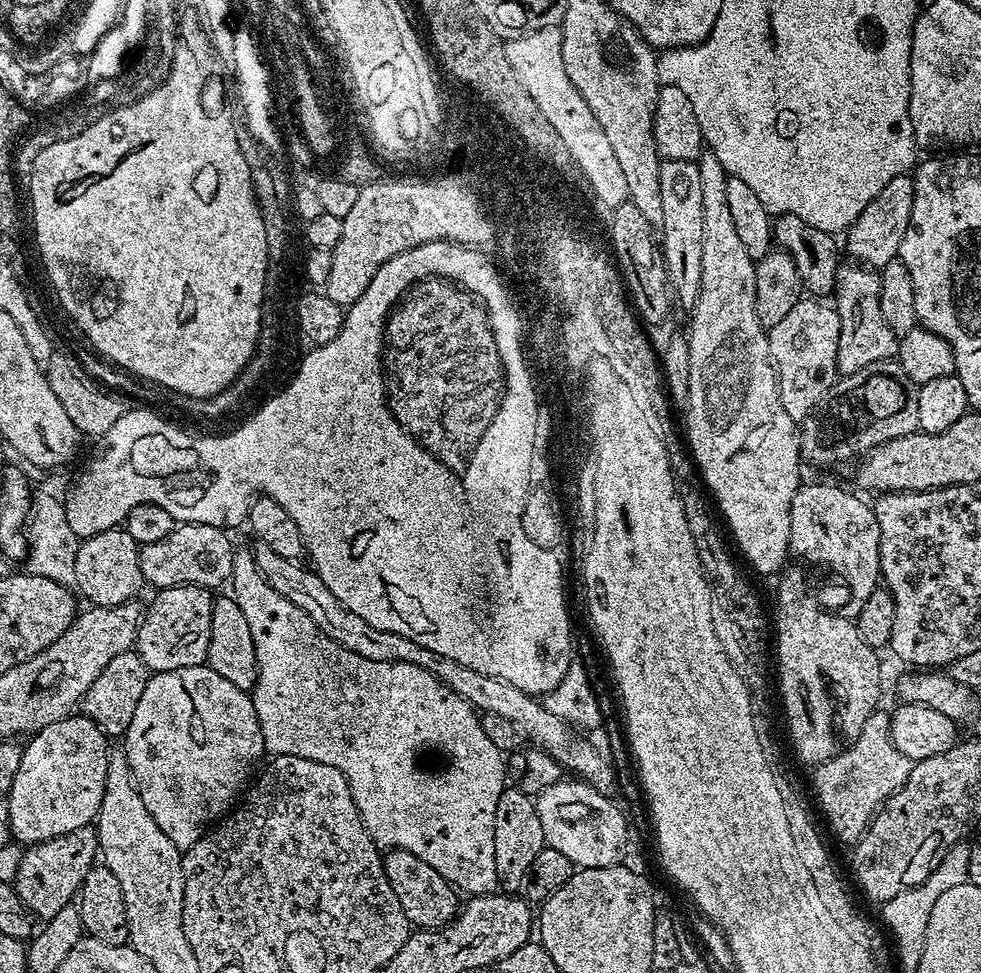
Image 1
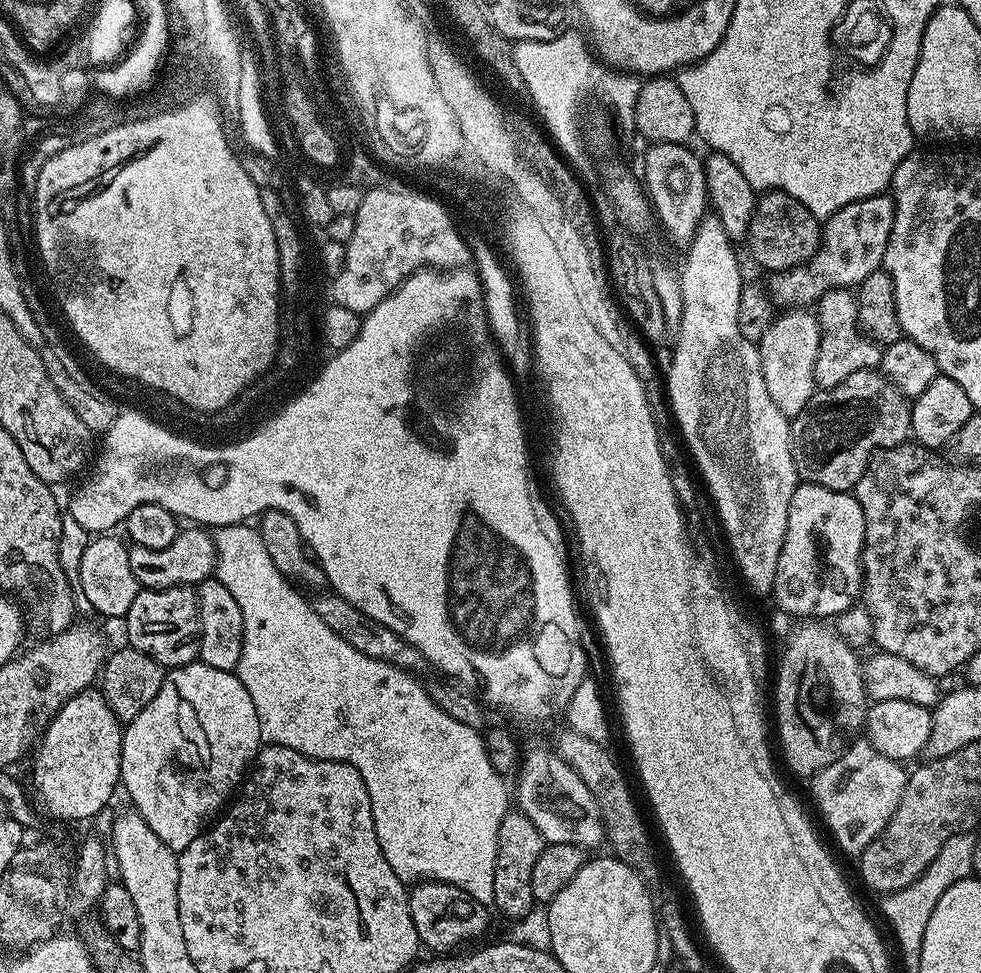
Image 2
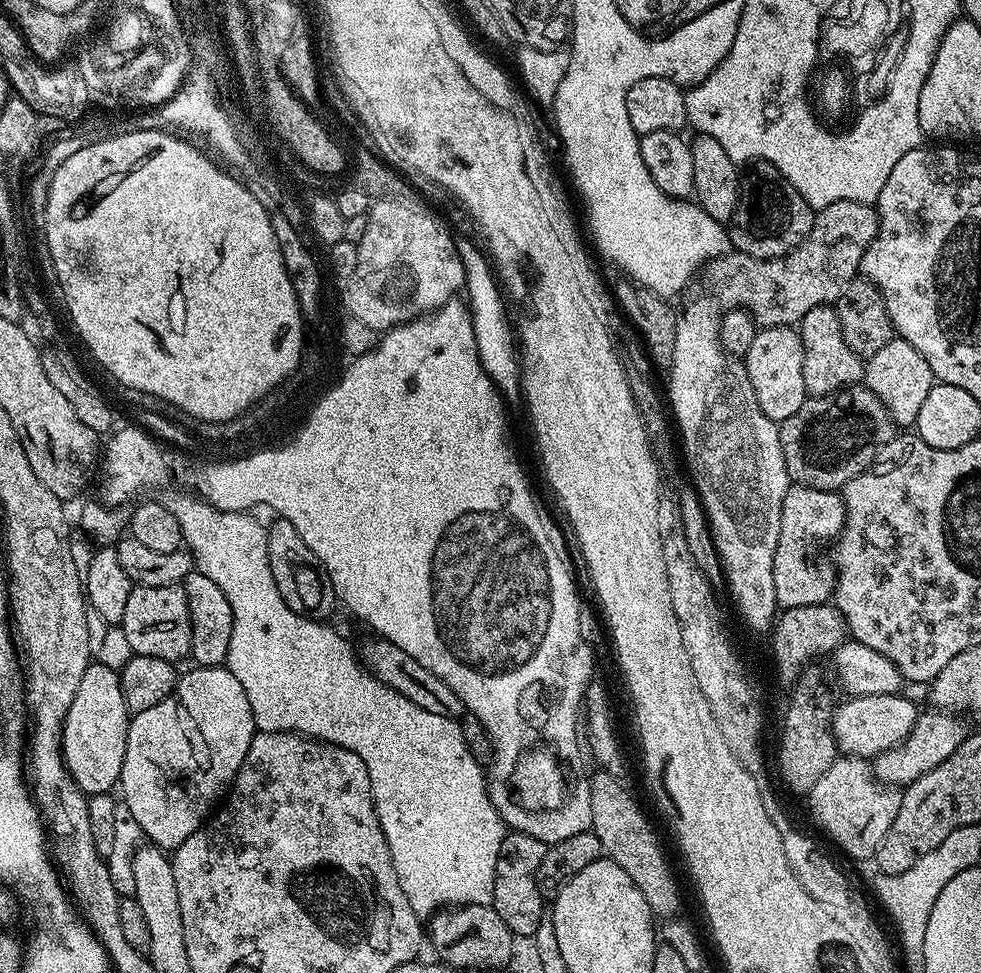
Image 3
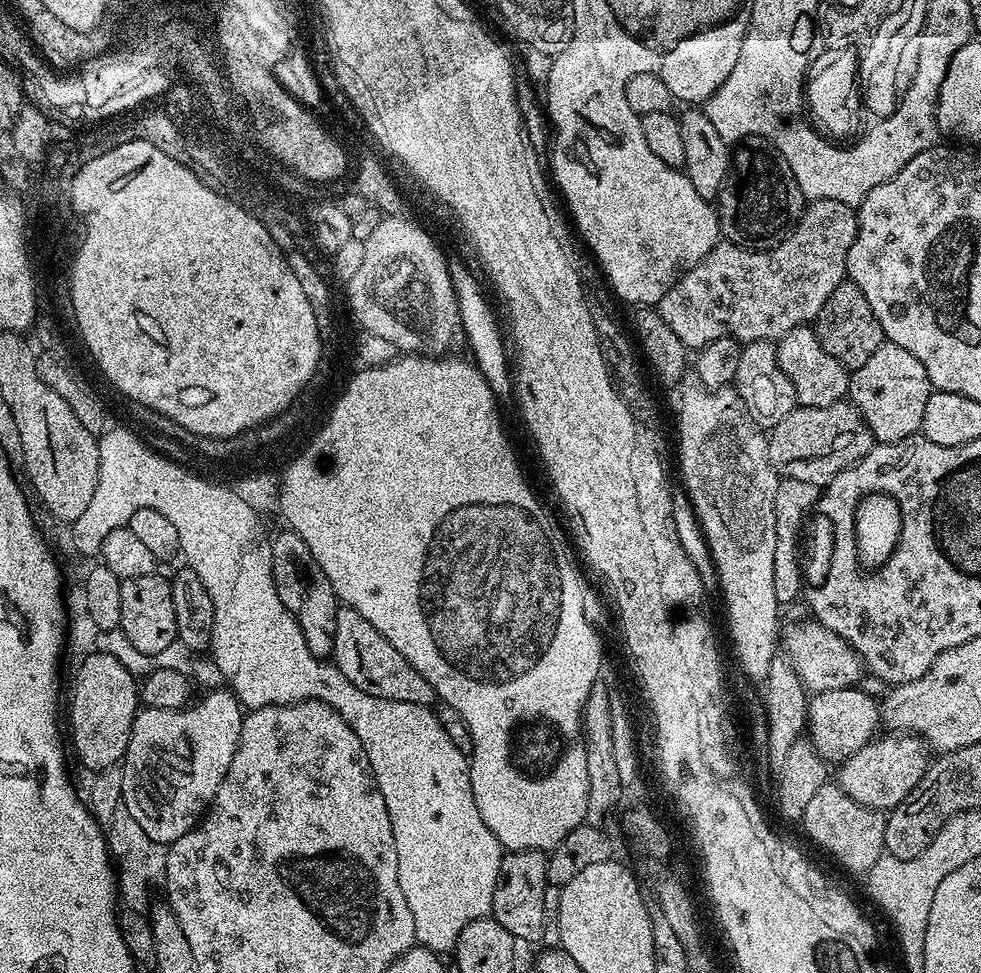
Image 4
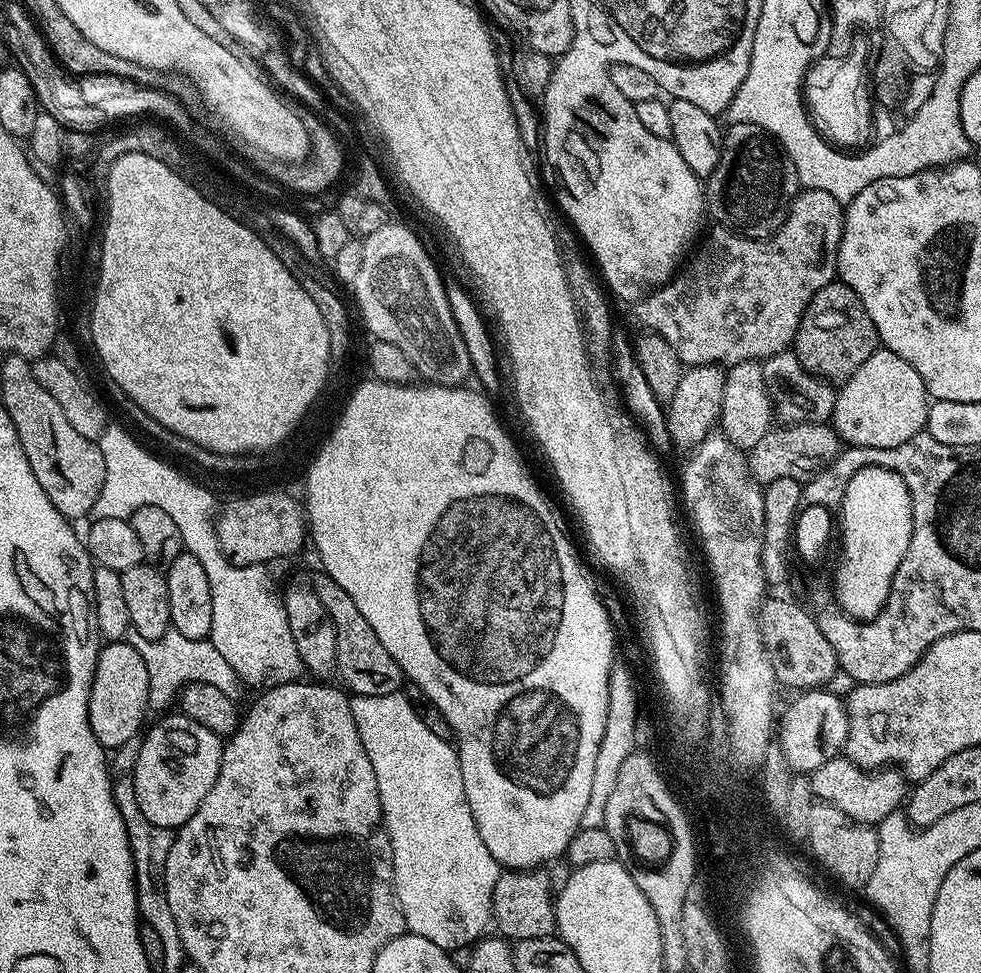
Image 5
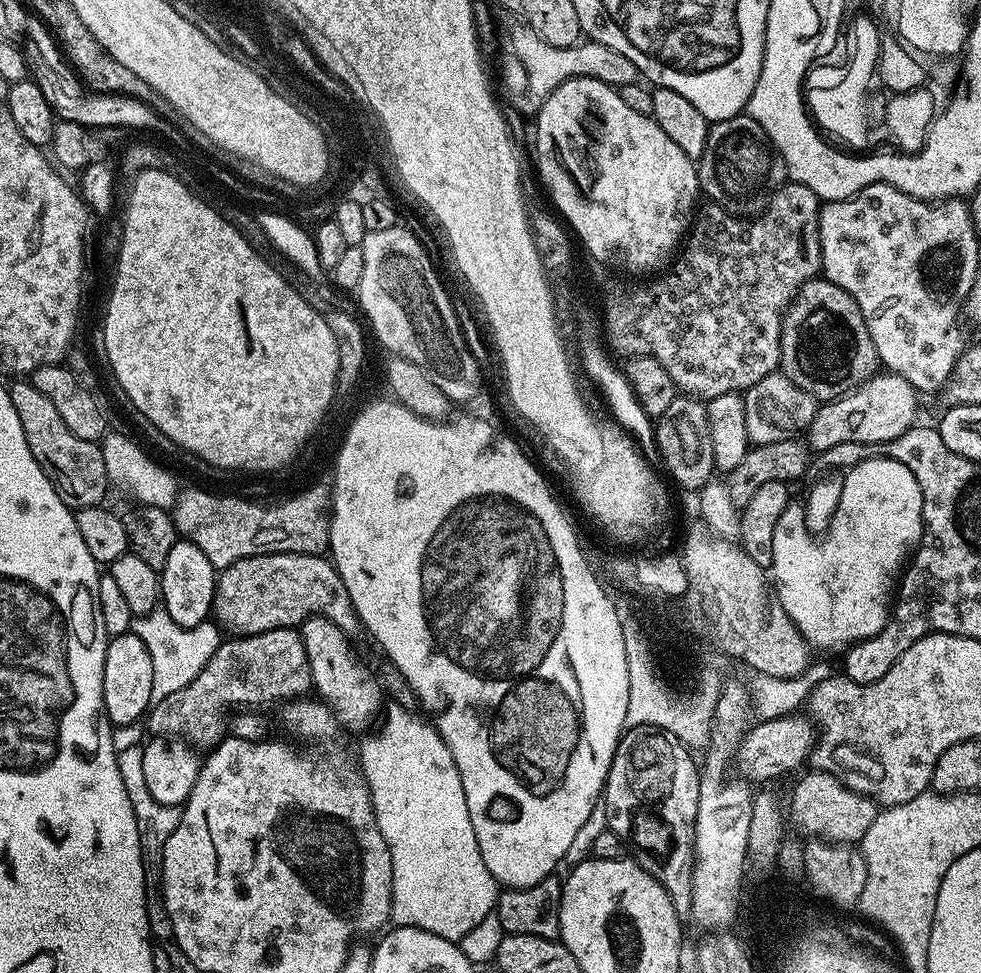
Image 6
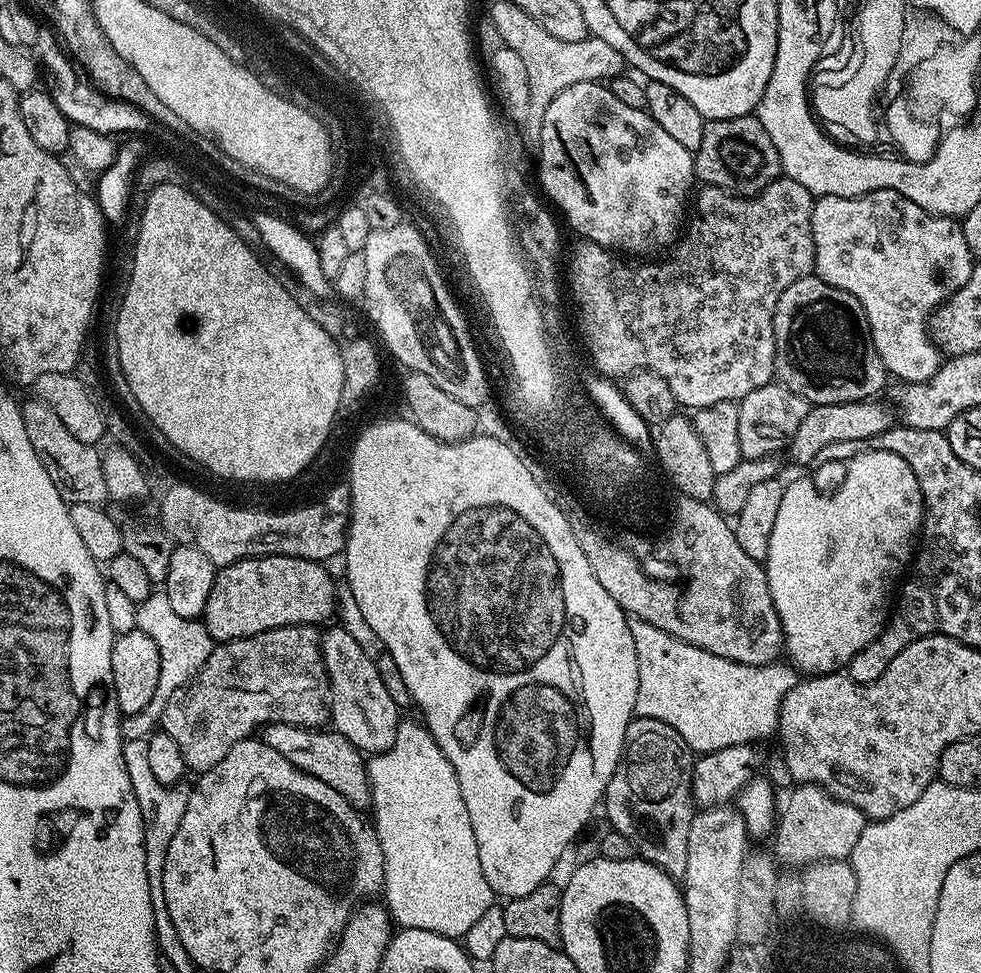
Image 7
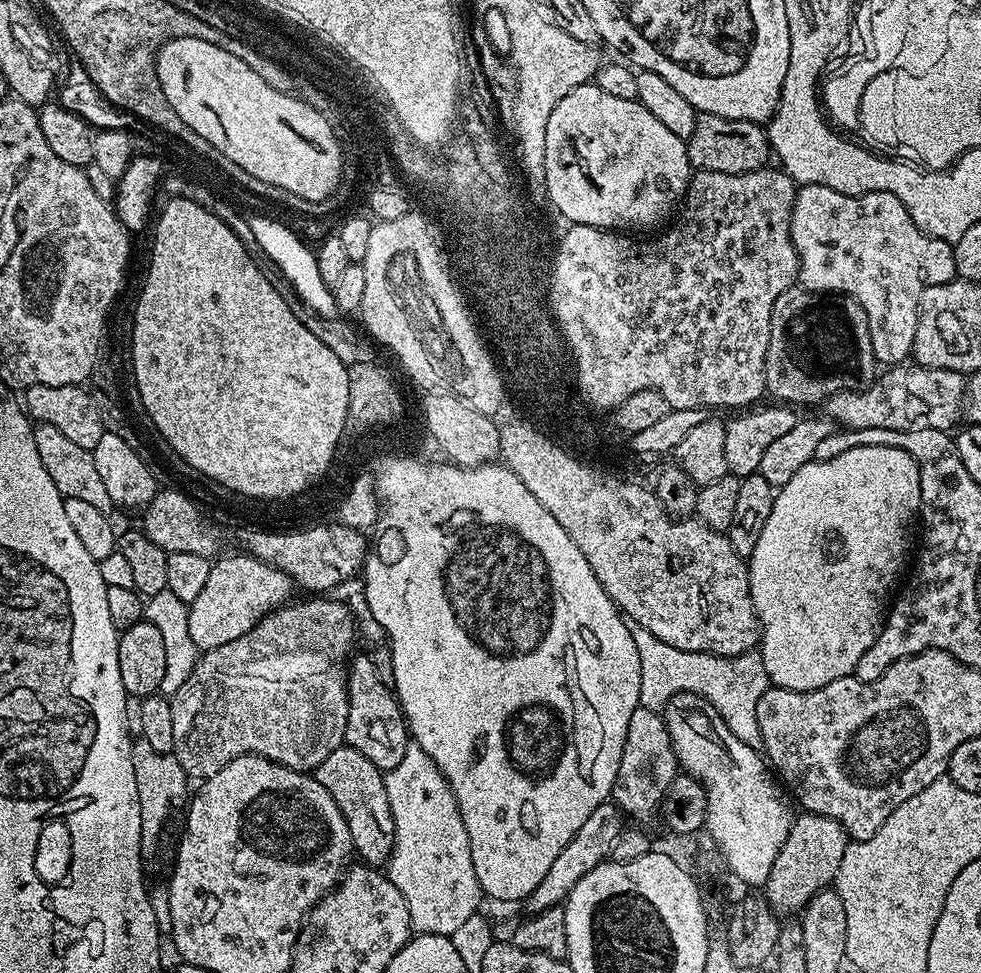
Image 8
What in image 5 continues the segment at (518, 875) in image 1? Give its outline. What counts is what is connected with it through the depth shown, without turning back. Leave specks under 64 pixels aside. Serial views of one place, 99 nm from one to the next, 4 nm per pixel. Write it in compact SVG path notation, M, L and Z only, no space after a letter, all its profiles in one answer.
M501 871L498 882L494 882L492 924L495 931L509 942L553 935L556 932L556 906L547 871Z

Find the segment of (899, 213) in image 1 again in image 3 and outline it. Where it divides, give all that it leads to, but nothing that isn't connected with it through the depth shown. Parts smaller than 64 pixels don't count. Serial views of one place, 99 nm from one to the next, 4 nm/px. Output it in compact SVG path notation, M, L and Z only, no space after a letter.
M853 200L830 202L813 215L810 234L794 250L778 258L750 258L738 251L724 253L707 265L717 305L742 308L757 325L796 326L814 306L835 305L860 272L862 254L878 234L875 207Z

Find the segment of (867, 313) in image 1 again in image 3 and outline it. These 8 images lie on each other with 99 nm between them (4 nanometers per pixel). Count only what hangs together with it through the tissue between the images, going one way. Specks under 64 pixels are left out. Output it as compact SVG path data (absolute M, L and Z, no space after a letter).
M826 304L814 306L814 310L800 319L798 331L802 338L802 382L806 382L809 397L825 396L863 381L865 361L846 346L835 307Z

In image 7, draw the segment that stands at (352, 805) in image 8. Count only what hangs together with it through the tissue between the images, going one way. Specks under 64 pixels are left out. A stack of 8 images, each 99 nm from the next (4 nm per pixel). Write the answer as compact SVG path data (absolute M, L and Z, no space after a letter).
M266 724L260 729L258 739L270 746L270 750L278 750L278 754L298 766L298 770L326 782L330 790L338 790L338 794L342 794L342 798L346 798L346 802L350 802L358 810L371 809L372 787L368 781L365 757L341 732L299 728L293 724Z

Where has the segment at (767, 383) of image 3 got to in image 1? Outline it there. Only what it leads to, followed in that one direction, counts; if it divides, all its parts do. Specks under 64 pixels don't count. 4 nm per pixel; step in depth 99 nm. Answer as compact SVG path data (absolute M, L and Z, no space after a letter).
M801 298L786 314L786 318L767 329L767 333L768 353L772 355L776 370L782 410L786 410L792 420L802 422L816 409L818 402L838 379L838 314L831 303L816 298Z

